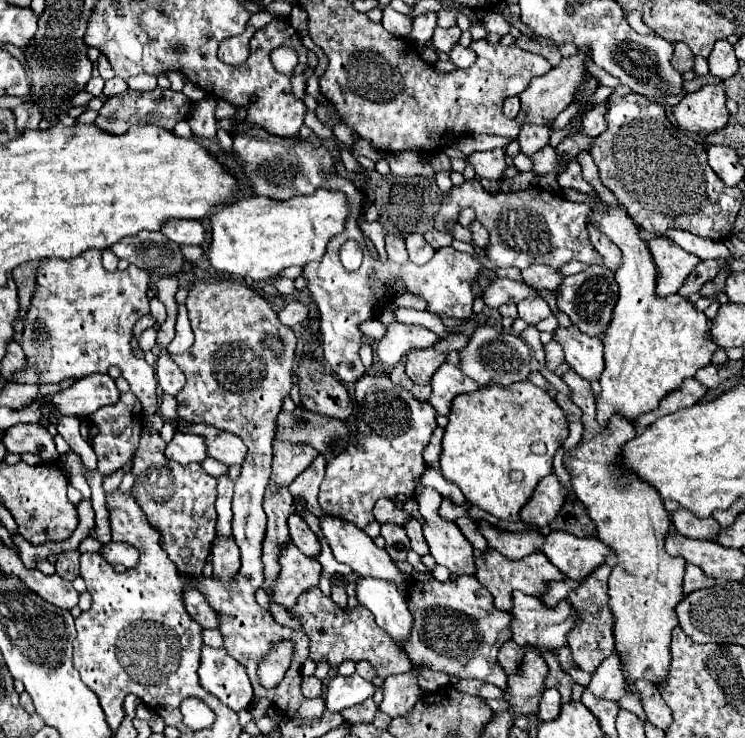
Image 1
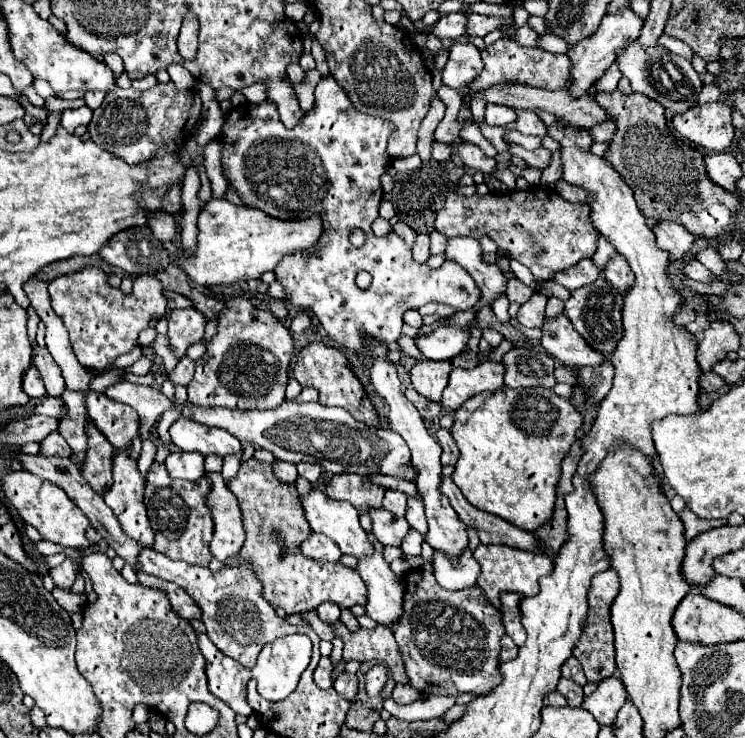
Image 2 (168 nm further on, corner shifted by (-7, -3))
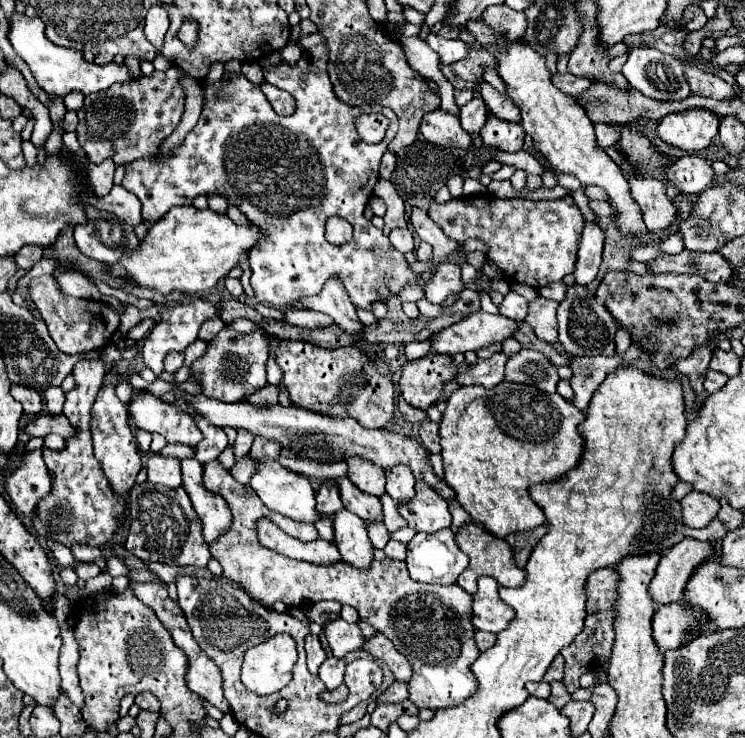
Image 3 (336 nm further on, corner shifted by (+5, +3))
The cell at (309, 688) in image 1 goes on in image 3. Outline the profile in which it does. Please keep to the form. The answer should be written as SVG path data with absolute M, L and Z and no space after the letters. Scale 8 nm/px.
M308 633L306 639L304 639L304 647L306 647L306 657L308 657L308 671L312 675L318 675L318 667L326 659L326 653L322 649L322 643L320 643L320 639L316 635Z

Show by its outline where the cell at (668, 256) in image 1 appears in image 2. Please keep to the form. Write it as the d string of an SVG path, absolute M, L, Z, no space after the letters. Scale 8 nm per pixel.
M674 221L656 223L654 233L656 233L658 247L666 249L672 261L688 259L694 245L694 235L688 233L680 223L674 223Z

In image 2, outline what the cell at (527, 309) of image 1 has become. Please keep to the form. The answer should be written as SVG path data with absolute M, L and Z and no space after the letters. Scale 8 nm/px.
M534 293L522 307L518 313L518 321L524 327L542 327L546 321L546 297L542 293Z

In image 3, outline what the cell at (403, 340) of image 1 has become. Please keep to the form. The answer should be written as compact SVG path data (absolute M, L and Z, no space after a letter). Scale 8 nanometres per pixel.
M478 311L434 335L432 349L436 353L448 353L448 355L478 351L494 343L504 343L516 333L518 327L520 327L518 321Z

